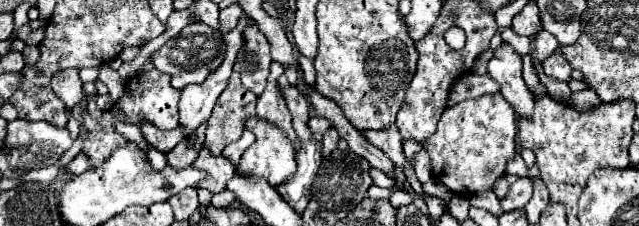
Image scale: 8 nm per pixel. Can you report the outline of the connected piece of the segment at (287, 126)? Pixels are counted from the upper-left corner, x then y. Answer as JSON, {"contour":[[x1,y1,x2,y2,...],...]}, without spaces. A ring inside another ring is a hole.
{"contour":[[277,61,271,63,271,73,269,73,269,83,267,83,267,89,265,93,257,99,257,115,261,119,265,119,267,123,273,123,275,127,279,127,281,131,287,133,295,153,297,153,297,147,301,149,301,141,297,139,293,127,291,127,291,113,285,105,285,99,281,99,281,91,277,87,277,79,281,77,281,73,285,71,285,67]]}

